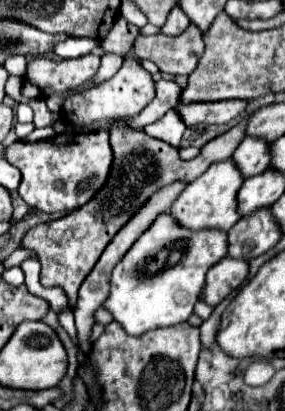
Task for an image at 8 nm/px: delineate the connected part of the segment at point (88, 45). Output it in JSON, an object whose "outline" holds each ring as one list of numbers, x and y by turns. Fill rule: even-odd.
{"outline":[[68,38,60,44,56,44,54,54,58,54,60,58,78,58,82,54,92,52,102,40,82,40,82,38]]}

